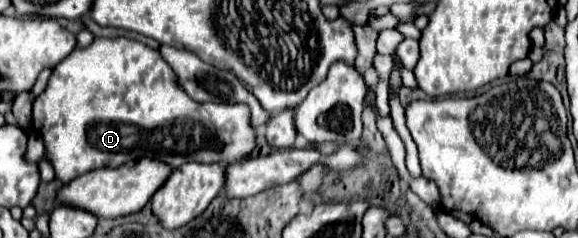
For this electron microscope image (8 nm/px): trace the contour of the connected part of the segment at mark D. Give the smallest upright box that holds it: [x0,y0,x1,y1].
[32,37,256,183]

